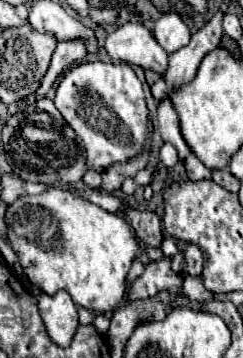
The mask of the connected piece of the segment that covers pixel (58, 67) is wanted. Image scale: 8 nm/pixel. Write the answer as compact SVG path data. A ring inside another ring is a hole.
M75 38L75 40L71 40L71 42L59 42L57 48L55 48L55 52L53 52L53 60L51 60L51 64L49 64L49 70L47 70L47 74L45 74L39 90L35 92L35 96L27 98L25 102L33 102L33 100L41 98L41 96L45 96L47 90L51 88L51 84L57 80L57 76L59 76L69 64L85 60L85 56L87 56L87 48L83 46L83 38Z

